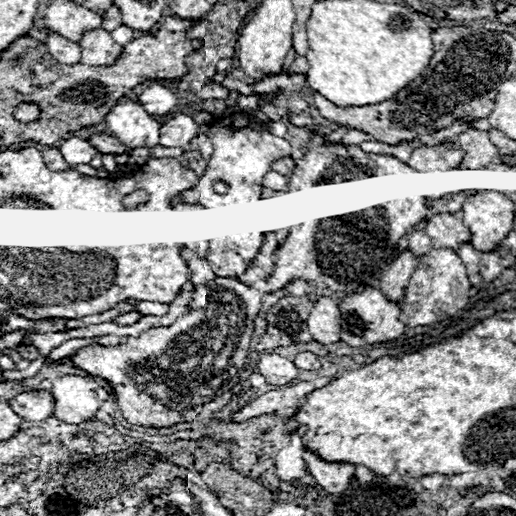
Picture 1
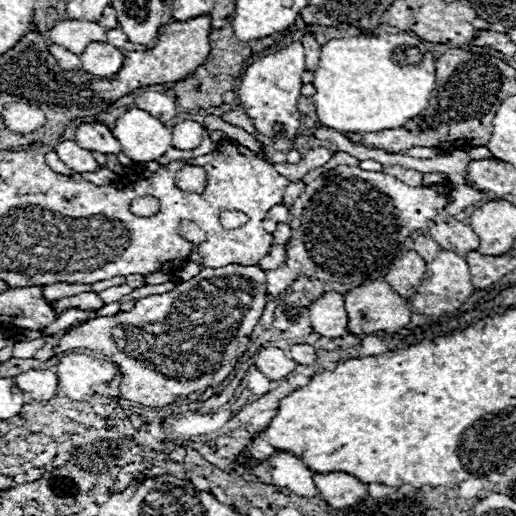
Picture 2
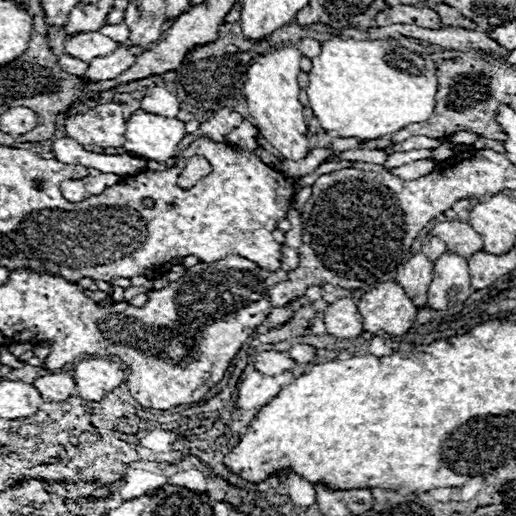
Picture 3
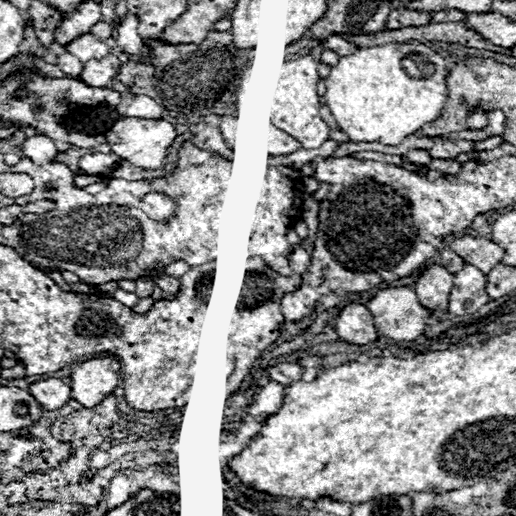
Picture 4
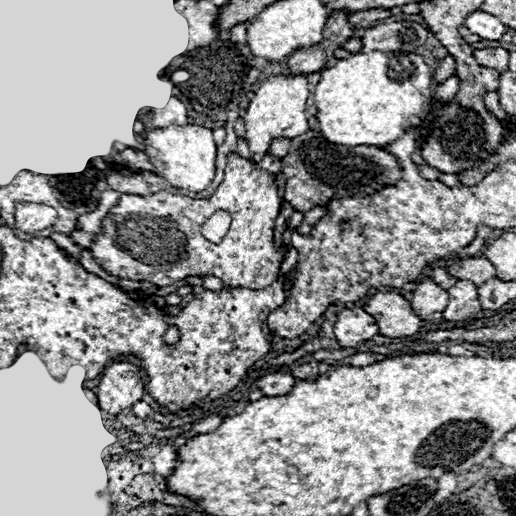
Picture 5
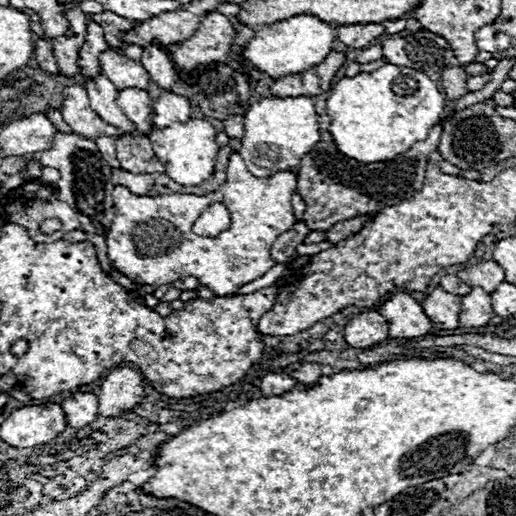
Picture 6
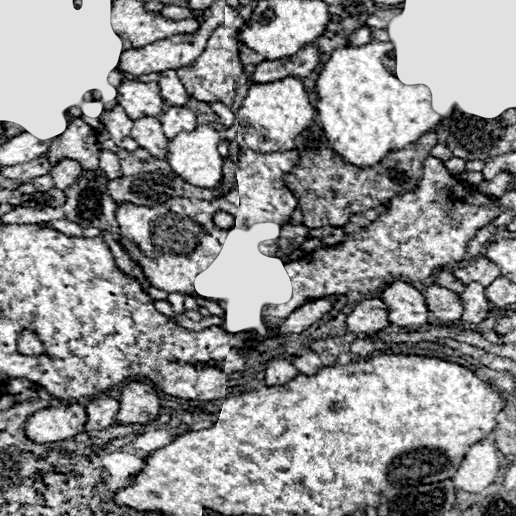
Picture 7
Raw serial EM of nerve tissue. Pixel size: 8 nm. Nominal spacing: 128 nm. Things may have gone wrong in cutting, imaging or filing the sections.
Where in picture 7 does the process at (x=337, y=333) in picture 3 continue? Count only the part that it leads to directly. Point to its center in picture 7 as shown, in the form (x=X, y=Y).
(x=369, y=316)

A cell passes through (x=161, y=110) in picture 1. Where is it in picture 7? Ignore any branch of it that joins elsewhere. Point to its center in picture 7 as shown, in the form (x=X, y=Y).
(x=177, y=119)

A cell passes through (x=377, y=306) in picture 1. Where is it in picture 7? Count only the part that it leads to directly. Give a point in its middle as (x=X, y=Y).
(x=407, y=306)

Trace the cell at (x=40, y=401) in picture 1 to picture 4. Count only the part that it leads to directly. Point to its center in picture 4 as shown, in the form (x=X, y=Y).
(x=53, y=393)

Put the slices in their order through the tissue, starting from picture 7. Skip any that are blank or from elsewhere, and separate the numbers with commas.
7, 6, 5, 4, 3, 2, 1

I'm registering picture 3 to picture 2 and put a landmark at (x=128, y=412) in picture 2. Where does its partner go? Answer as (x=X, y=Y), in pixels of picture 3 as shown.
(x=132, y=409)

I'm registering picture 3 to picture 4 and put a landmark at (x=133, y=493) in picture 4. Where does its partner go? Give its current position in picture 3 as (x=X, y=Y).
(x=156, y=494)

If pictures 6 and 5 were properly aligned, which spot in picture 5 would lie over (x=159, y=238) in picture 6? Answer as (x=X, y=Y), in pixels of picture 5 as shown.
(x=172, y=240)

